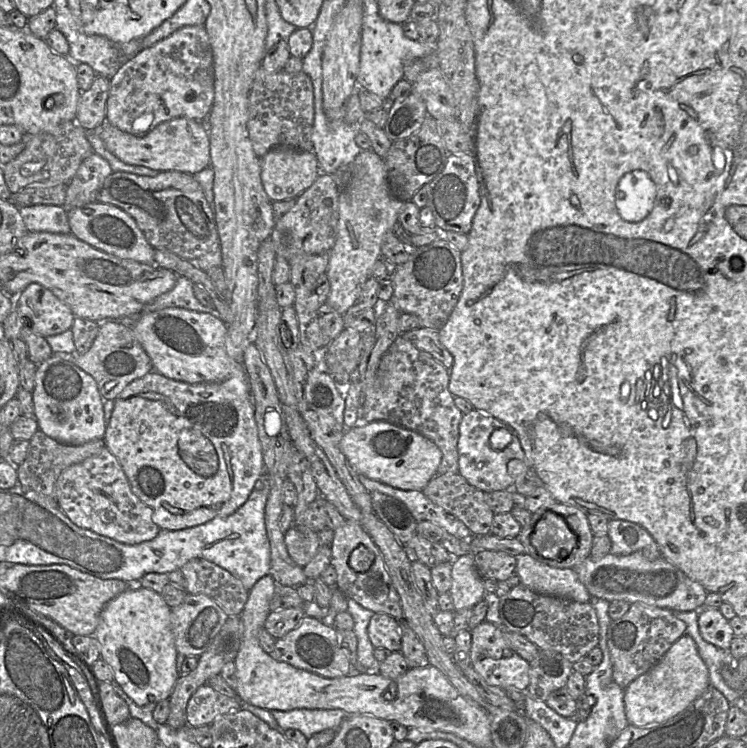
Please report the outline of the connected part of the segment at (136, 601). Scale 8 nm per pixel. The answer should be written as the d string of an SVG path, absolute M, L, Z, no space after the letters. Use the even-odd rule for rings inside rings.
M140 588L135 590L128 590L117 595L115 598L109 601L102 610L99 617L99 623L94 634L86 636L94 636L98 640L100 643L101 659L103 659L111 667L114 674L114 681L138 706L145 706L149 703L159 703L160 701L170 697L174 685L180 676L176 667L178 652L175 647L174 635L172 632L171 608L165 603L160 594L148 588Z

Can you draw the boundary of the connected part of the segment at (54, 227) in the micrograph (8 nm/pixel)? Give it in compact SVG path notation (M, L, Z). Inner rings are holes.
M39 204L20 207L19 211L28 231L71 233L67 212L63 206Z

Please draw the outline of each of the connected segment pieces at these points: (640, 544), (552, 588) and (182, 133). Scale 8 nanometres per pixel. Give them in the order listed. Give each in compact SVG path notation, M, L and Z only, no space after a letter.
M611 519L607 534L612 543L611 554L624 556L641 552L650 560L662 557L652 535L635 522L625 519Z
M528 554L516 556L521 583L540 594L587 603L591 595L572 568L554 568Z
M174 118L142 136L123 132L106 122L97 132L106 149L127 164L146 166L159 172L180 171L191 175L210 166L209 134L205 122Z

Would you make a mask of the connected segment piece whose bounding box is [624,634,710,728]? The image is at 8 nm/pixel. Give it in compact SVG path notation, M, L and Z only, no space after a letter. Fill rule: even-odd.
M688 634L680 637L662 659L625 689L625 713L630 725L646 728L664 723L683 712L709 687L709 671Z

